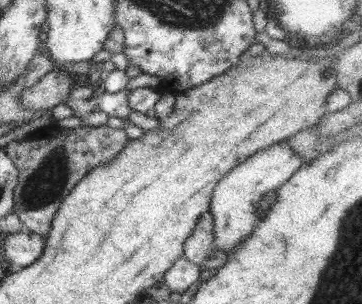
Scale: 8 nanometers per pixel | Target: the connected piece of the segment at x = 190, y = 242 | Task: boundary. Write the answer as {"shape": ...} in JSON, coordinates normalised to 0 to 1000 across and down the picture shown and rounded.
{"shape":[[[575,694],[561,701],[541,730],[533,770],[506,806],[508,845],[528,865],[555,875],[594,829],[594,773],[588,773],[588,707]]]}

